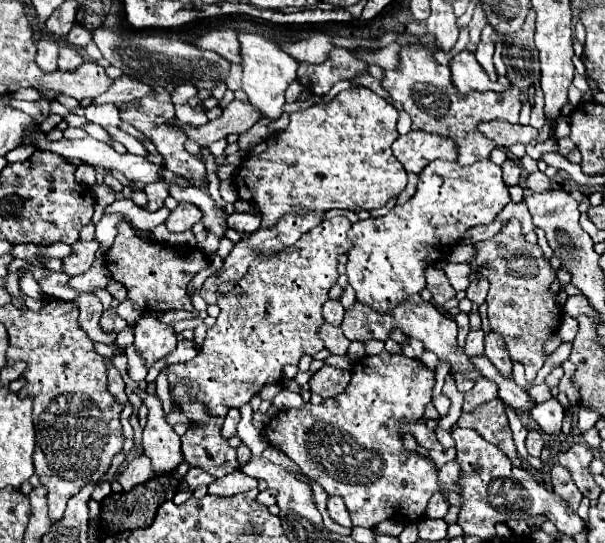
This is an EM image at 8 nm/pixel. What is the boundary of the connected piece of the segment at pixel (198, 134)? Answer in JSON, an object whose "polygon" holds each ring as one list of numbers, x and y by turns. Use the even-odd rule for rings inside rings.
{"polygon":[[233,100,227,108,223,108,223,114,213,120,207,122,205,126,199,128,191,128,185,124,179,124,187,138,195,140,199,146,209,146,215,140,221,140,229,134,243,134,247,132,255,122,259,122,263,116,259,114,259,110,255,110,249,102,241,102,241,100]]}

